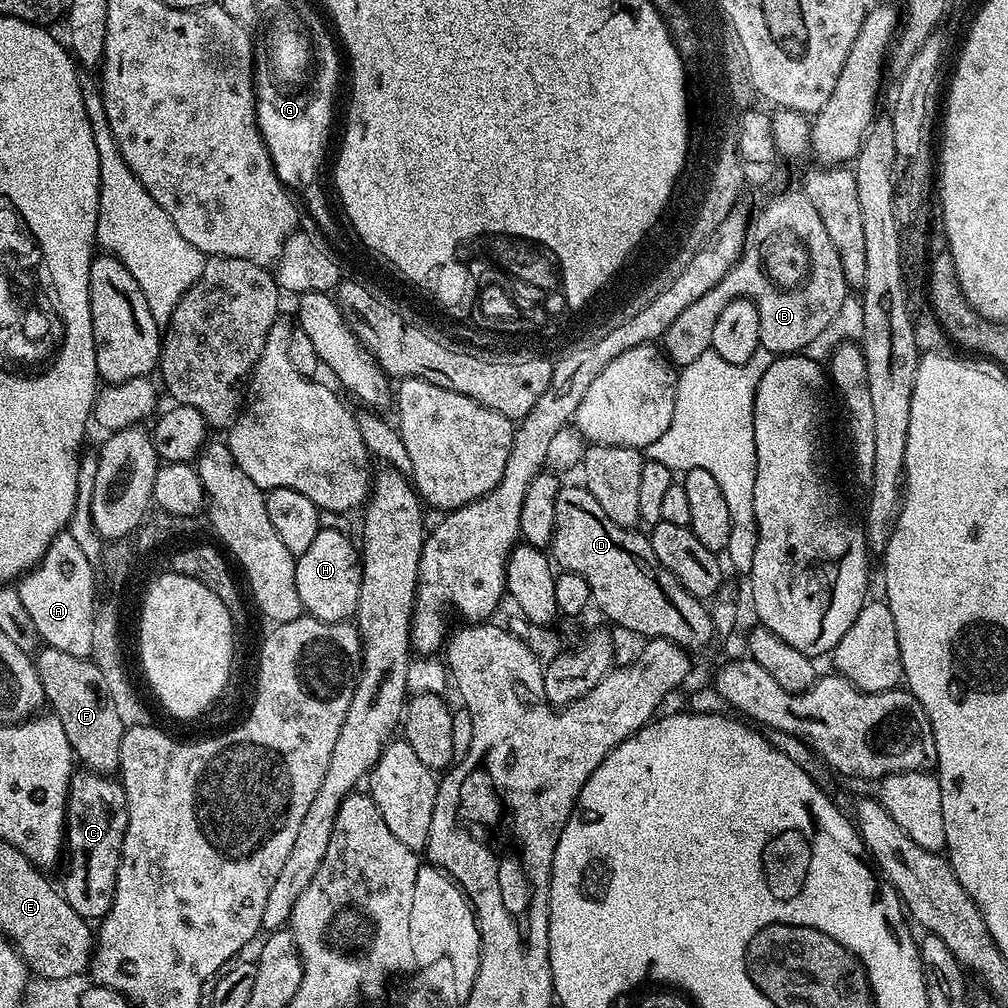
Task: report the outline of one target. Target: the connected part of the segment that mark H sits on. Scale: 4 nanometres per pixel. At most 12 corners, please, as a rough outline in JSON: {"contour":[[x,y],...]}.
{"contour":[[321,527],[296,557],[304,612],[347,621],[361,559],[346,533]]}

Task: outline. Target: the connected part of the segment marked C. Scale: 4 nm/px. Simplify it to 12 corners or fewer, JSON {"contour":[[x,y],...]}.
{"contour":[[73,771],[62,891],[83,920],[114,902],[124,786]]}

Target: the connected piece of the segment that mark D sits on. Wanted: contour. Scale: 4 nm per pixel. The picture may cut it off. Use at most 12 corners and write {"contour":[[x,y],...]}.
{"contour":[[561,487],[551,559],[606,619],[685,650],[714,637],[705,601],[618,526]]}

